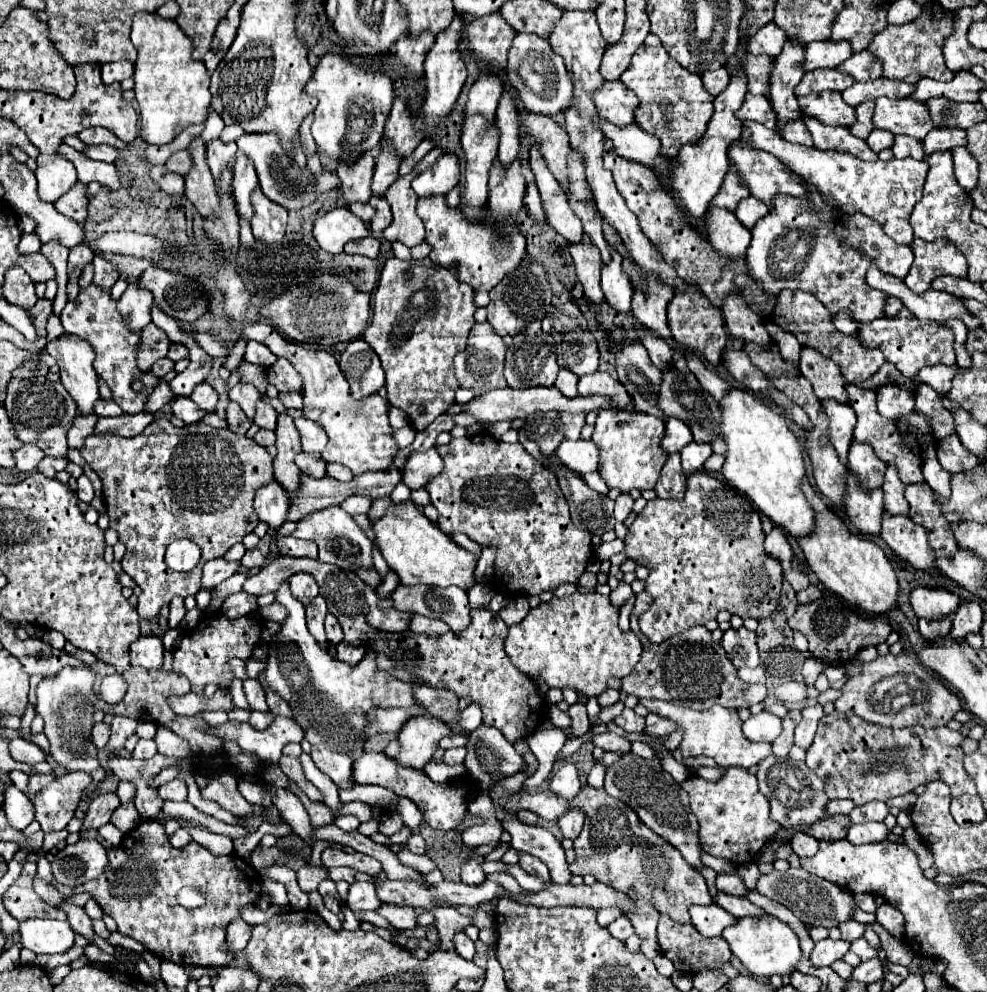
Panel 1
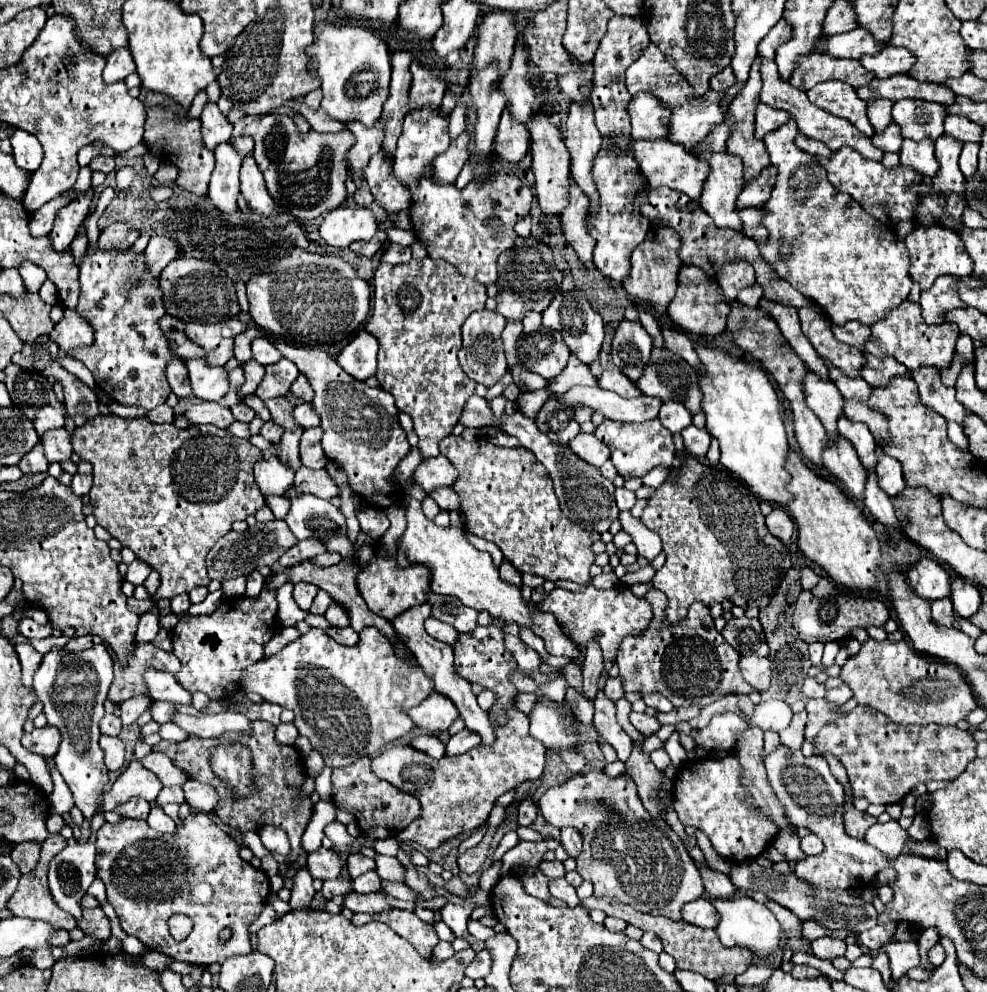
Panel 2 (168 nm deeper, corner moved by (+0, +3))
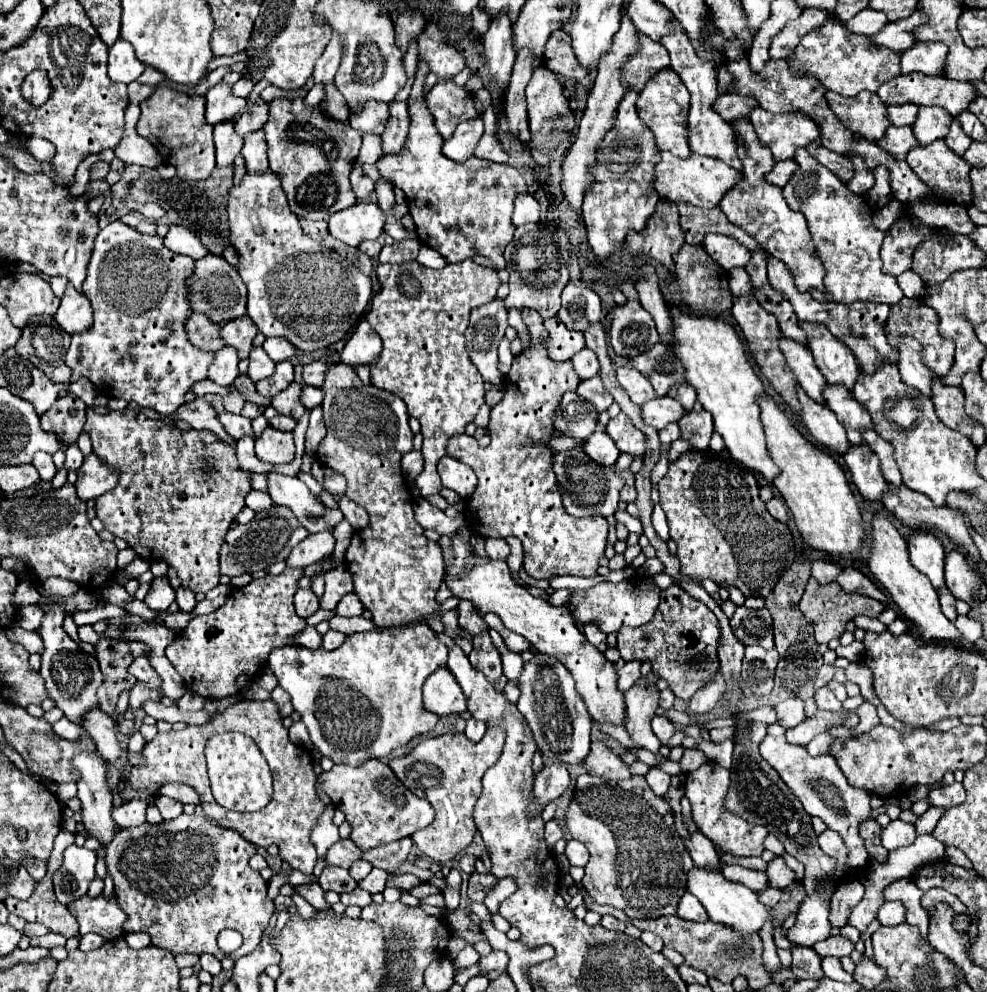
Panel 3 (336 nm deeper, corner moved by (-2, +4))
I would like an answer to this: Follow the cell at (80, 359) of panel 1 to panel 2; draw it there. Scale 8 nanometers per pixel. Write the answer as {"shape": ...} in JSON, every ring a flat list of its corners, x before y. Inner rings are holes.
{"shape":[[68,308,64,310,62,322,54,326,50,338,66,354,70,354,72,350,84,348,84,346,92,346,92,342,94,342,94,334,92,334,92,328,88,326,88,322,84,318,80,318,74,310,68,310]]}

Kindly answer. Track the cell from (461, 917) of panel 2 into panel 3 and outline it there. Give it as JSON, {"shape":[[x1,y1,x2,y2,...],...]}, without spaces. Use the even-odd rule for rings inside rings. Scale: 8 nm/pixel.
{"shape":[[453,868,446,875,446,889,442,891,442,895,446,899,446,909,448,911,458,909,458,903,460,903,460,869]]}

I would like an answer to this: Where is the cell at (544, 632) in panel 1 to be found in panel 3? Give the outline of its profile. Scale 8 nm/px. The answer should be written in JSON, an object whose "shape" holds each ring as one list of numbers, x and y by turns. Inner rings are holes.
{"shape":[[632,577,620,583,598,583,588,591,574,591,570,603,576,605,572,611,576,623,596,621,604,633,616,633,624,625,644,625,652,619,660,601,660,587,650,579]]}

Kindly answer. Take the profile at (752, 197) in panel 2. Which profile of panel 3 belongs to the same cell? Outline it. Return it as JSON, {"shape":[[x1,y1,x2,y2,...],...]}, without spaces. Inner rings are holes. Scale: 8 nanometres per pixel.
{"shape":[[786,159,786,161,778,161,774,165,774,169,766,175,768,183,774,183,778,187,786,187,786,183,790,181,790,177,796,173,798,163,794,163,794,159]]}

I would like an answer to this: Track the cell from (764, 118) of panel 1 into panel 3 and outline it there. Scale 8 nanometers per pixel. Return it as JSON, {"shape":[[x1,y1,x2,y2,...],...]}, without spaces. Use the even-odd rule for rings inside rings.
{"shape":[[756,107,750,113,750,121,760,143,772,151,776,161,794,157,796,149,808,143,820,145,816,123,800,113,774,115,762,107]]}

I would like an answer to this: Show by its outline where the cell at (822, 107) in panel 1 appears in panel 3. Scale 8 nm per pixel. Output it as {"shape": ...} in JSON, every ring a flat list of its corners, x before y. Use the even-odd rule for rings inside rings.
{"shape":[[828,91,826,99,840,123,866,141,878,141,890,127,886,117,888,105,882,103,876,93,862,91,856,97,842,97,834,91]]}

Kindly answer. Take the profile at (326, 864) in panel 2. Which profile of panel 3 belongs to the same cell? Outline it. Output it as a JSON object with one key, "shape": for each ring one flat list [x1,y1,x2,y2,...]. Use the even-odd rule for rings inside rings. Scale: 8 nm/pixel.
{"shape":[[340,839,330,847,326,855,328,865,338,865,342,869,350,869,350,865,358,859,362,859,362,851,354,845,352,839]]}

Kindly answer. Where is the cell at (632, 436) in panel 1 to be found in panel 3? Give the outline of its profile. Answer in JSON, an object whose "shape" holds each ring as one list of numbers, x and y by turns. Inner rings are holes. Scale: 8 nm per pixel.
{"shape":[[620,413,614,419,610,419,610,423,606,427,606,433,614,439,614,443,618,445,618,449,622,453,630,453,634,457,644,455,644,451,646,451,644,433,638,431,624,413]]}

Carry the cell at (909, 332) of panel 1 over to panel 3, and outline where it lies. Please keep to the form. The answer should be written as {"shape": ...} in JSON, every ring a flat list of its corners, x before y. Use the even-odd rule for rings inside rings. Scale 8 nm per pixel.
{"shape":[[904,297,898,305,890,307,890,317,886,321,888,329,900,331,902,335,918,339,922,345,922,361,926,361,926,365,930,365,930,369,934,369,934,373,938,373,938,377,944,377,954,363,954,343,940,335,938,325,940,325,938,313,932,307,924,305,918,299,908,299,908,297]]}

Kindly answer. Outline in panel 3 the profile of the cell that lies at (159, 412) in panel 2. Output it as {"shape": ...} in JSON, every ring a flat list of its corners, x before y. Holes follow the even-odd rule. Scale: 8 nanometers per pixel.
{"shape":[[196,397,192,403,184,403,178,411,176,411,176,419,184,419,188,421,194,429,208,429,214,435,218,435,218,439,222,439,222,443,236,447,236,439,230,439,226,435,226,431,222,429,222,423,218,421,218,413,212,407,212,403,208,403,204,397]]}

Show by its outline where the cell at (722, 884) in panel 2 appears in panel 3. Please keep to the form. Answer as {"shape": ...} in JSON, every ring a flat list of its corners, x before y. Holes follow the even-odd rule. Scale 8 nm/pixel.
{"shape":[[702,831,690,833,690,837,686,837,684,843,686,843,690,857,694,859,694,863,698,867,718,867,720,865,718,853,716,853,712,841]]}

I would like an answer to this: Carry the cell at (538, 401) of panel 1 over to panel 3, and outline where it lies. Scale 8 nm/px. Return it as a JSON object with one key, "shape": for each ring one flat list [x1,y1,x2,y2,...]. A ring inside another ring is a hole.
{"shape":[[668,395,642,405,642,419,656,429,664,429,668,423,678,423,684,413,686,411,682,409,682,403]]}

